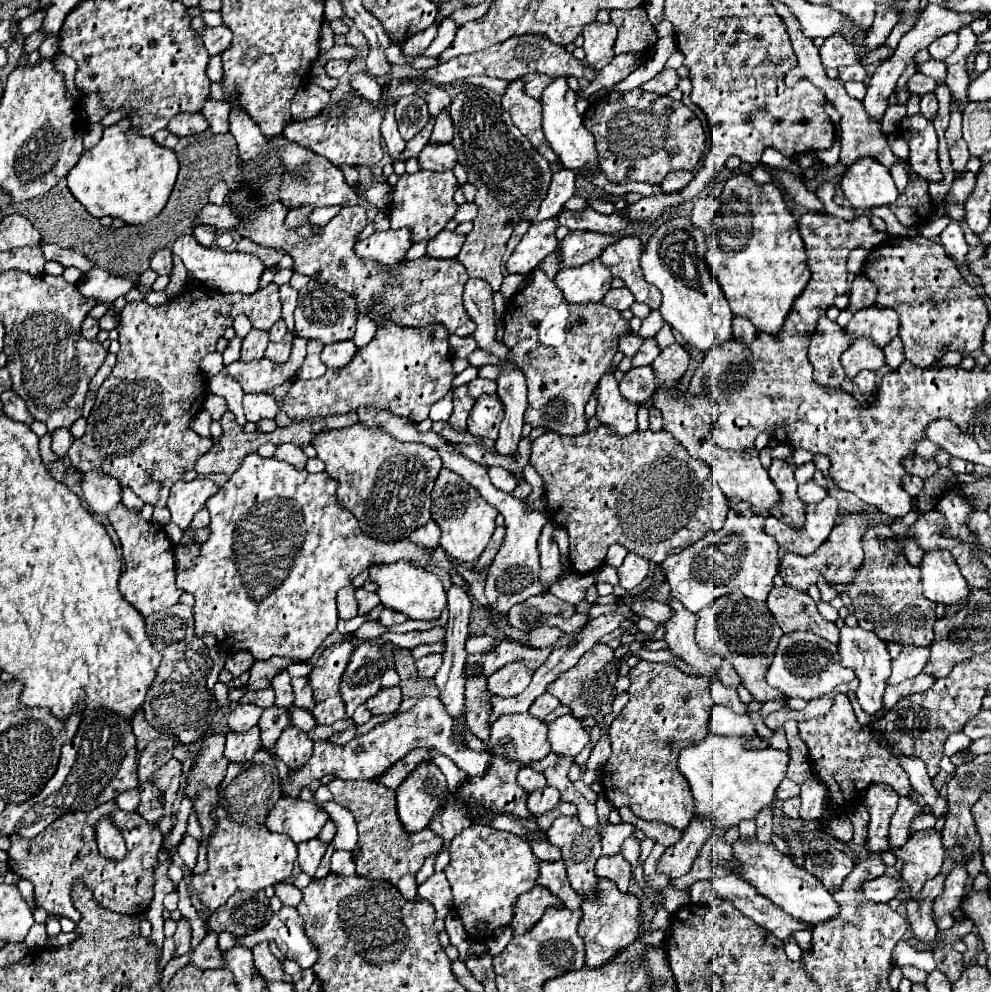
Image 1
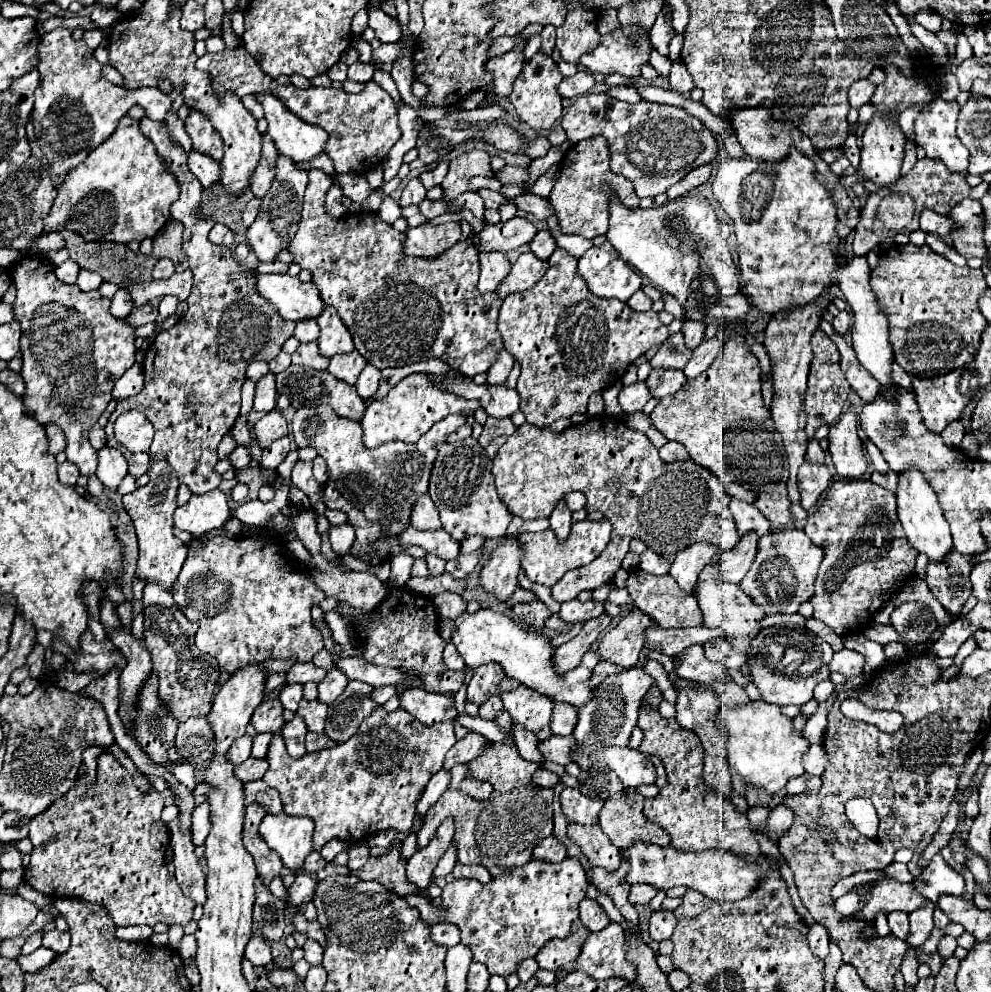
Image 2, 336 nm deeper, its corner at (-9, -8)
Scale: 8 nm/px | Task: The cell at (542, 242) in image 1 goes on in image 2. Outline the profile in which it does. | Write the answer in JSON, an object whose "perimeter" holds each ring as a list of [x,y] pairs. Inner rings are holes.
{"perimeter":[[[531,251],[519,255],[519,259],[513,263],[507,279],[503,281],[503,285],[499,285],[497,297],[505,299],[511,293],[521,293],[521,291],[533,287],[543,277],[547,267],[549,267],[549,263],[539,259]]]}

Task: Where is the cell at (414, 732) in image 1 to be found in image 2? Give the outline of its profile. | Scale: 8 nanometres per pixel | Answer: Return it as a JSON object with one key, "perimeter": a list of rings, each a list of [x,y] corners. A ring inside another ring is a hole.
{"perimeter":[[[377,707],[371,713],[371,717],[367,717],[359,725],[357,733],[349,741],[339,743],[333,749],[305,753],[299,759],[287,755],[281,733],[275,733],[267,753],[269,771],[265,773],[263,781],[279,791],[283,801],[283,811],[287,815],[311,817],[315,821],[313,847],[317,851],[331,839],[343,839],[353,845],[377,831],[385,831],[385,829],[409,831],[415,817],[415,803],[421,797],[425,783],[431,779],[431,775],[435,775],[441,769],[443,755],[449,751],[451,745],[455,745],[455,741],[457,739],[453,733],[453,721],[443,721],[427,727],[415,721],[403,709],[387,713],[383,707]]]}

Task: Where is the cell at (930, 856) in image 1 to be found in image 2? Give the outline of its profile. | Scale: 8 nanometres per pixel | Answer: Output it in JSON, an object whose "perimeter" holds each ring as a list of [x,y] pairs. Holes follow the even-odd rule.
{"perimeter":[[[935,855],[935,859],[923,869],[923,873],[915,881],[915,889],[931,899],[937,901],[939,895],[963,895],[965,893],[965,881],[963,877],[951,869],[941,855]]]}

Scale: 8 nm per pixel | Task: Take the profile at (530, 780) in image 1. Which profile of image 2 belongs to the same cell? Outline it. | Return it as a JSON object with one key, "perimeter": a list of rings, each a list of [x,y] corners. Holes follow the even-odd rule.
{"perimeter":[[[539,767],[533,775],[533,783],[539,785],[539,787],[553,787],[557,781],[559,781],[559,777],[553,771],[543,769],[543,767]]]}

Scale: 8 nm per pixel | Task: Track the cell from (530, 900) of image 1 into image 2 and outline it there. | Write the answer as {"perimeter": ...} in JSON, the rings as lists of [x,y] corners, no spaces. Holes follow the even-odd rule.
{"perimeter":[[[575,919],[567,939],[555,937],[555,939],[547,941],[543,945],[543,949],[539,949],[539,953],[535,955],[539,969],[549,969],[549,971],[555,971],[559,967],[571,969],[585,937],[587,937],[587,927],[583,927],[583,923],[579,919]]]}

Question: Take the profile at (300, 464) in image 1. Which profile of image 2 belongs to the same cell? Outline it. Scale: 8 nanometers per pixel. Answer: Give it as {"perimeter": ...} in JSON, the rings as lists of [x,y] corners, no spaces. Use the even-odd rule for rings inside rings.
{"perimeter":[[[297,461],[291,473],[291,481],[295,487],[299,487],[309,498],[312,507],[319,515],[326,510],[326,506],[319,497],[322,485],[317,485],[313,479],[313,463],[309,461]]]}

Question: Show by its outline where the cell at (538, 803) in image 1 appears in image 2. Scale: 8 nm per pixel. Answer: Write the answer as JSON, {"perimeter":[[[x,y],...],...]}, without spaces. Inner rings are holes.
{"perimeter":[[[563,789],[559,799],[561,799],[563,815],[567,817],[569,823],[579,823],[579,825],[599,823],[603,799],[587,797],[579,789]]]}

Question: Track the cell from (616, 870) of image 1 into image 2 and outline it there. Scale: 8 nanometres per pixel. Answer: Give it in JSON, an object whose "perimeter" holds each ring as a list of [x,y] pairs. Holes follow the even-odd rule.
{"perimeter":[[[631,885],[629,901],[633,905],[647,905],[655,897],[655,893],[657,893],[657,889],[651,885]]]}

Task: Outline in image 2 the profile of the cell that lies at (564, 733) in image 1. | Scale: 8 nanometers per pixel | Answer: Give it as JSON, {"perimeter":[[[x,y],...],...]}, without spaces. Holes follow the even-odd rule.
{"perimeter":[[[605,747],[591,755],[593,763],[603,763],[617,773],[625,787],[635,787],[655,781],[655,767],[645,753],[631,747]]]}

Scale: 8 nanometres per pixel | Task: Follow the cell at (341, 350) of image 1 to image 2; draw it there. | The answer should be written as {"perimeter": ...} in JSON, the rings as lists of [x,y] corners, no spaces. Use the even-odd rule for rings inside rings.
{"perimeter":[[[367,363],[355,383],[355,389],[361,395],[361,399],[369,399],[373,395],[373,391],[377,389],[377,383],[379,383],[379,369],[371,367],[371,363]]]}

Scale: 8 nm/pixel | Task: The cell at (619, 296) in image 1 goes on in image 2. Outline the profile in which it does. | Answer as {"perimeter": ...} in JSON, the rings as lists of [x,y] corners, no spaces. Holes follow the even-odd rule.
{"perimeter":[[[637,291],[635,295],[631,295],[631,299],[627,301],[627,305],[633,309],[633,311],[649,311],[653,301],[643,293],[643,291]]]}

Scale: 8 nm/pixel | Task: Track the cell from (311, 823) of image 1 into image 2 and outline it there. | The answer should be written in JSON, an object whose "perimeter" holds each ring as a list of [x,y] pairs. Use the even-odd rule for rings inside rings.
{"perimeter":[[[265,815],[259,833],[291,871],[299,871],[305,857],[313,851],[313,823],[307,817]]]}

